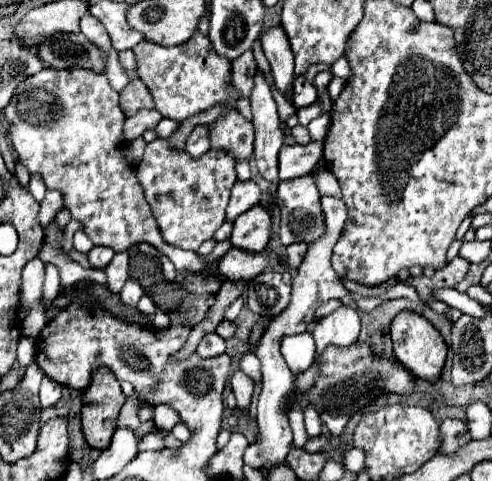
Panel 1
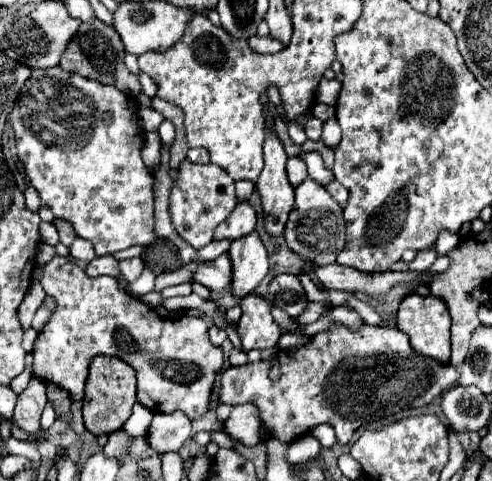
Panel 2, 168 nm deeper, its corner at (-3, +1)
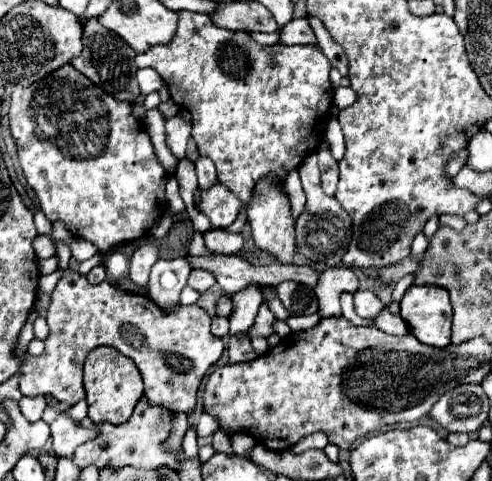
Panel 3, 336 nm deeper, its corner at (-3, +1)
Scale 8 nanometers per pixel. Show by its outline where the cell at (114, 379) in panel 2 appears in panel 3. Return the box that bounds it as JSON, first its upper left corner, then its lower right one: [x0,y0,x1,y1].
[83,347,143,425]

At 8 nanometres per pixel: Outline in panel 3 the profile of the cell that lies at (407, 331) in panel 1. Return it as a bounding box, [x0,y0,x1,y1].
[401,285,451,347]

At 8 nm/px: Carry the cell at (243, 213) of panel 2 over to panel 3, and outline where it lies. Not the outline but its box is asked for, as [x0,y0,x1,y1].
[203,229,243,253]

